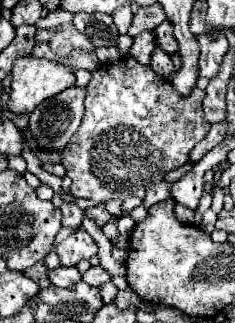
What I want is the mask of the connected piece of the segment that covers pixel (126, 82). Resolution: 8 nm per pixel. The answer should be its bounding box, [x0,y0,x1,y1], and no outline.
[62,58,210,202]

